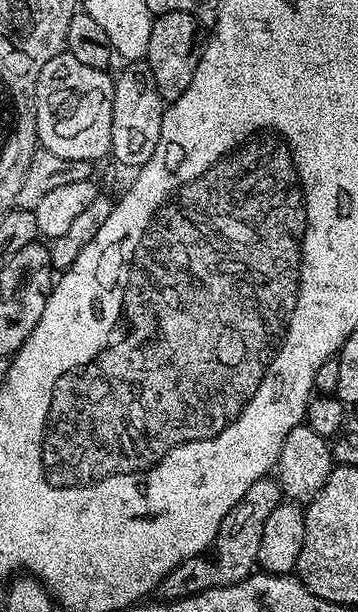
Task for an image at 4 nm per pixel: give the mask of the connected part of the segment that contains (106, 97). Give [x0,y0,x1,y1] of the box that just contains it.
[35,54,115,162]

